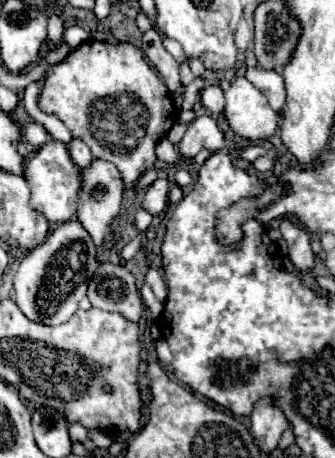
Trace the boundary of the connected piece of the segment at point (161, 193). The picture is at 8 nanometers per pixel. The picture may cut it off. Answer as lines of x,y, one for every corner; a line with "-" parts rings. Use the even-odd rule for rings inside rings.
158,178
154,184
150,184
146,188
142,208
146,212
150,212
152,216
156,216
166,208
166,204
168,204
168,180

